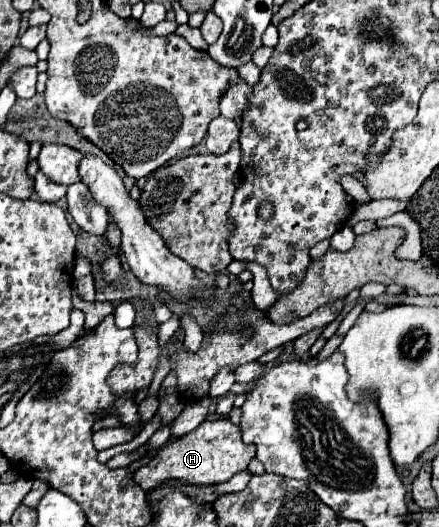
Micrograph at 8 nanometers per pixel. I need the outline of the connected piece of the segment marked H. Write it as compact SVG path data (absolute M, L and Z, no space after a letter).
M214 418L202 422L196 430L190 434L168 442L154 458L150 464L138 468L134 472L136 484L150 492L156 486L168 482L168 480L180 480L184 484L194 484L194 486L208 486L208 484L220 484L230 480L234 474L246 470L248 462L256 456L254 444L244 444L238 432L238 426L230 422L230 418Z

